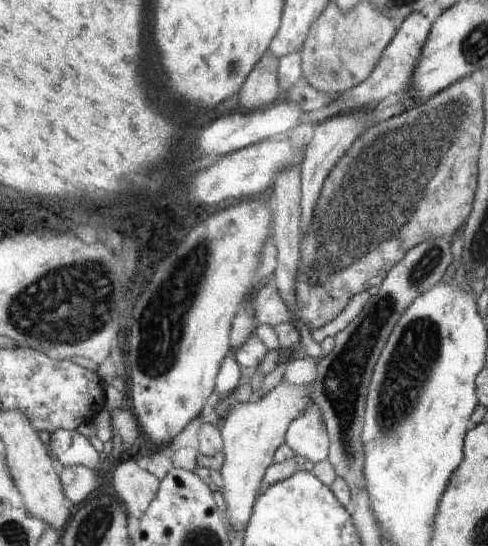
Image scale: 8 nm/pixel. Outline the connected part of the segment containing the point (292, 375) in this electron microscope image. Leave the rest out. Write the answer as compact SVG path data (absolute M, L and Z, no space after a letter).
M307 356L292 359L286 365L281 381L255 401L244 400L234 406L224 418L221 427L225 459L220 470L223 486L220 488L226 501L224 514L228 527L244 529L249 522L266 469L274 462L276 448L285 443L285 434L293 420L304 414L311 405L317 362Z

